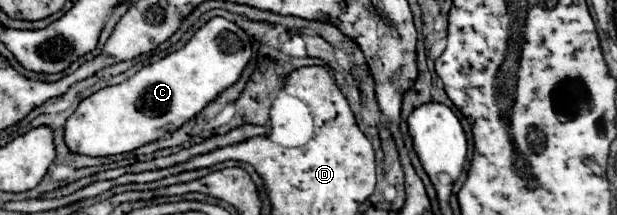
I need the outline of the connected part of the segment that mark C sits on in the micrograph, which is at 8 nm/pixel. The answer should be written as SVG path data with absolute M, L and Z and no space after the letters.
M216 16L184 48L156 64L144 66L126 82L102 88L84 98L66 122L64 142L72 152L88 156L122 154L154 142L166 132L178 130L220 92L236 84L250 58L252 48L246 32L234 22Z

